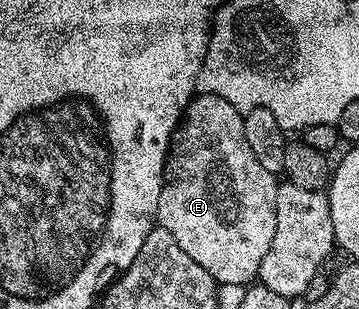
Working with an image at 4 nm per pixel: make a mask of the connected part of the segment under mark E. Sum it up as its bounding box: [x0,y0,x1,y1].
[156,94,277,285]

